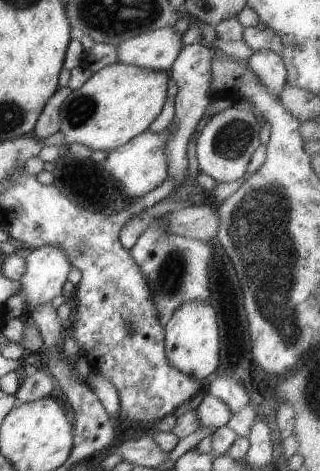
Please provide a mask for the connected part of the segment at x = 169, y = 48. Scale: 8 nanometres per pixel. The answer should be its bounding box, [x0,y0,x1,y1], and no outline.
[116,25,183,71]

